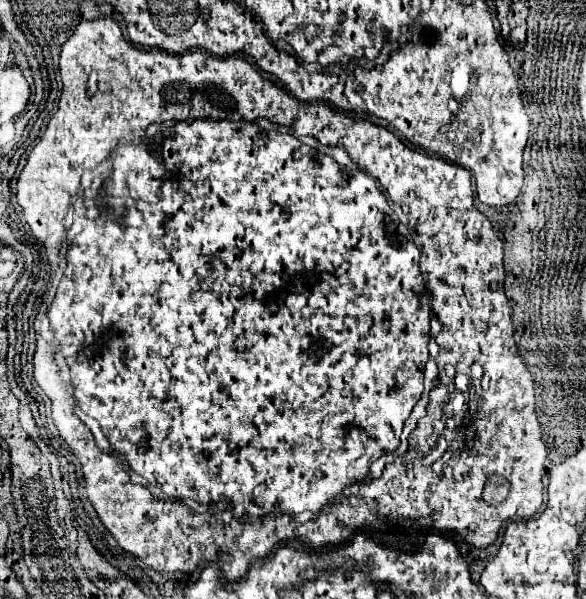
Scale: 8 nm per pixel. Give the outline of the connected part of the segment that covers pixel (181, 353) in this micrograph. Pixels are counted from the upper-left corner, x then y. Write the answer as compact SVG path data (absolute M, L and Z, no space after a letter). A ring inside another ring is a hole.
M107 17L107 19L81 21L81 23L77 25L75 33L73 33L73 35L63 43L63 47L61 47L59 73L61 73L61 81L63 81L63 91L61 91L61 99L59 99L59 109L57 109L57 113L51 117L51 121L47 123L47 129L45 129L43 139L41 139L41 141L33 147L33 151L29 153L27 163L25 163L25 167L23 167L23 171L21 171L19 179L17 179L17 203L23 207L25 221L29 223L31 233L33 233L33 235L35 235L35 237L45 245L45 247L59 249L59 247L64 247L67 243L67 253L65 253L67 267L65 267L65 271L63 271L63 279L61 279L61 283L59 283L59 287L57 287L57 295L55 295L55 299L53 299L53 303L51 303L49 311L47 311L47 309L43 309L43 305L39 307L39 309L41 309L41 311L39 311L39 313L41 313L41 323L37 323L37 327L35 327L35 331L37 331L37 333L33 333L33 335L29 335L29 333L27 333L27 337L29 337L29 341L31 341L31 345L35 345L37 349L47 349L47 344L49 344L51 346L51 351L57 351L55 355L56 362L59 367L59 371L57 371L57 373L59 373L62 380L68 382L71 386L73 397L75 397L75 407L74 413L65 413L65 415L63 415L63 413L53 413L53 417L51 417L51 419L53 419L53 425L57 427L57 431L59 431L61 439L63 439L69 447L73 447L73 455L77 455L77 459L81 461L83 479L85 479L85 495L87 495L89 503L93 505L93 509L97 511L97 517L99 517L99 519L101 519L101 523L105 525L105 529L107 529L107 531L117 539L117 543L119 543L119 547L121 547L121 549L129 551L131 555L135 555L137 559L141 559L147 567L151 567L151 569L155 569L155 571L159 571L159 573L193 573L193 571L195 571L198 565L202 562L213 561L215 565L219 565L219 569L223 571L225 579L229 579L229 581L233 583L233 581L239 581L239 579L247 573L249 563L255 563L255 561L259 561L259 559L265 559L265 557L269 555L269 551L271 551L277 543L289 541L289 539L297 539L297 541L301 541L301 543L303 543L303 547L307 547L307 549L321 549L321 547L327 547L327 545L341 545L341 543L345 543L347 539L351 539L359 529L372 526L379 517L385 517L391 525L399 525L399 523L403 523L402 521L405 521L406 519L413 519L413 521L415 521L415 519L421 519L421 517L429 517L429 519L431 519L431 530L436 531L437 533L455 533L455 535L457 535L459 539L463 539L465 543L469 543L469 545L473 545L473 547L477 547L477 549L485 549L487 545L493 545L493 543L495 543L495 539L497 539L499 529L501 529L501 525L503 525L503 523L507 523L507 521L519 521L519 519L523 519L523 521L525 521L525 519L532 519L538 516L547 507L547 501L549 500L547 495L549 472L544 492L543 481L541 481L541 479L543 479L543 461L545 461L545 457L547 457L547 447L545 447L545 443L543 443L541 425L539 425L539 421L537 421L537 413L535 413L535 383L533 383L531 373L529 373L529 369L525 367L523 359L519 357L517 347L515 347L511 310L509 305L507 305L505 291L503 291L503 277L505 277L505 271L503 271L503 243L501 243L501 239L497 237L495 229L491 227L489 219L487 219L481 211L477 211L477 207L473 205L471 173L469 173L469 171L465 171L465 169L463 169L463 167L459 167L459 165L447 163L447 161L443 161L443 159L437 159L437 157L429 157L429 155L425 155L425 153L411 151L411 149L409 149L409 147L405 147L405 145L401 143L401 139L399 139L399 137L395 137L389 129L379 127L379 125L375 125L375 123L371 123L371 121L351 119L351 117L347 117L347 115L343 115L343 113L333 110L329 104L317 102L315 105L312 105L307 102L298 102L298 99L289 95L285 89L281 89L281 87L277 87L273 81L265 79L265 77L263 77L255 67L251 67L251 63L243 57L235 57L234 55L228 57L215 57L215 55L209 55L209 53L205 53L205 51L193 51L193 53L183 53L183 55L173 55L173 53L165 53L165 51L143 51L143 49L135 47L131 41L125 41L125 37L123 36L123 33L121 33L121 29L119 29L117 21L113 21L113 19L109 19L109 17ZM209 117L213 117L213 119L237 119L237 123L233 123L233 121L209 121ZM257 117L267 117L271 123L285 125L285 127L289 127L296 135L314 137L324 146L341 145L341 147L349 153L349 157L351 157L353 161L355 161L355 159L363 159L363 169L365 169L365 171L369 171L369 173L365 173L365 171L361 171L361 169L355 169L355 171L353 171L353 169L349 169L349 173L347 173L347 167L341 167L333 157L329 157L329 155L325 155L325 153L321 153L321 151L317 151L317 149L313 149L313 147L309 147L309 145L301 143L301 141L299 141L299 139L295 139L291 133L281 133L281 131L277 131L277 129L261 129L259 125L249 123L249 121L253 121L253 119L257 119ZM171 119L177 119L177 121L181 121L181 119L197 119L197 121L181 121L181 123L175 123L175 125L167 125L167 127L159 129L159 131L157 131L155 135L151 135L151 137L147 135L147 137L139 139L137 143L123 145L123 147L119 147L119 149L117 149L115 159L107 163L107 157L109 157L111 149L113 149L121 139L137 139L137 135L141 135L141 131L145 131L145 127L147 127L147 125L151 125L151 123L165 123L165 121L171 121ZM97 155L99 155L99 163L101 163L101 159L105 159L105 163L103 163L103 165L99 165L97 175L95 175L95 179L93 179L91 187L89 187L89 189L85 189L83 197L79 197L79 199L73 203L73 207L75 207L75 213L73 213L73 225L71 225L71 229L69 229L69 231L66 231L63 225L63 220L65 219L65 215L67 215L67 209L69 209L69 205L71 205L73 195L79 191L79 179L81 179L81 175L83 175L83 171L85 171L85 169L93 169L93 167L95 167L95 163L97 163ZM383 191L385 191L385 195L387 195L393 203L399 203L399 205L401 205L401 209L403 209L402 225L401 221L399 221L399 217L397 217L397 213L395 213L392 206L387 203L387 197L383 195ZM430 301L433 303L433 313L439 317L439 321L441 321L441 325L443 325L443 327L441 327L441 333L437 335L437 343L439 343L439 347L441 347L441 353L440 351L429 351L429 349L427 349L427 345L429 345L429 337L431 337L431 325L429 325L429 321L431 321ZM435 361L439 363L439 377L441 377L441 383L443 383L443 385L447 383L447 385L449 385L449 393L451 393L449 405L443 405L443 407L459 407L459 419L465 419L465 403L469 403L469 387L472 387L475 391L473 391L474 396L481 397L481 399L477 401L477 415L481 415L481 419L477 419L477 423L473 423L473 427L477 427L477 429L469 429L469 432L472 432L470 432L470 435L467 433L467 440L469 440L470 445L469 447L459 447L457 457L455 457L455 453L453 453L451 457L447 457L447 455L445 455L445 457L441 457L439 461L429 463L429 465L409 465L409 475L407 475L407 468L405 465L399 460L395 461L396 459L394 458L394 454L385 453L396 453L396 455L401 455L405 454L409 450L409 435L416 428L418 420L426 414L430 391L435 386L439 385L437 375L438 366ZM423 373L425 373L424 392ZM369 467L370 477L379 477L379 479L371 479L367 485L361 485L361 491L359 491L359 495L355 495L355 499L337 499L337 503L331 503L331 499L339 497L339 495L343 493L343 489L345 489L345 487L349 487L349 485L353 485L353 483L365 483L365 481L369 479ZM233 507L238 507L237 520L234 518L232 512ZM305 511L310 511L313 515L317 515L319 511L321 511L321 515L319 515L317 519L313 519L313 521L297 523L295 516Z

